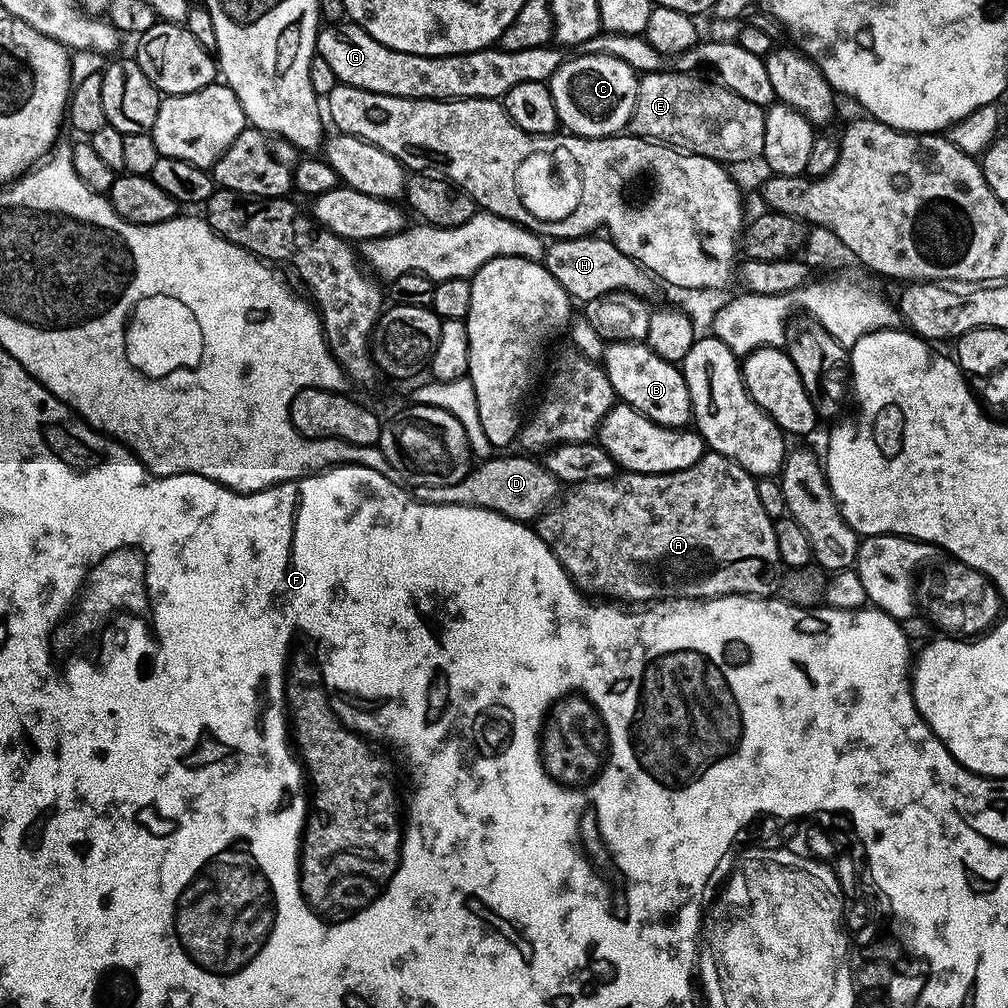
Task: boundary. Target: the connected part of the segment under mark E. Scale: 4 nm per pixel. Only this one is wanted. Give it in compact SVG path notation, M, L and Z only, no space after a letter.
M675 70L643 73L636 81L636 105L627 131L641 140L666 144L685 154L705 156L725 166L744 164L747 160L759 161L763 157L766 142L765 109L754 102L746 102L746 98L734 94L719 82L713 82L711 79L699 80L698 77L696 74Z

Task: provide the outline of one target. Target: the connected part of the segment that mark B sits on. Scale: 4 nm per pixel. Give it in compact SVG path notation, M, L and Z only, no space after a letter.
M609 343L604 350L602 367L608 373L608 381L617 397L646 418L667 428L681 430L693 423L690 390L684 381L683 371L670 361L658 358L647 343Z

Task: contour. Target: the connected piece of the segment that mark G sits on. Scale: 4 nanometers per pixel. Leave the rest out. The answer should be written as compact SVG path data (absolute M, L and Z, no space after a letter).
M351 22L329 24L321 27L316 33L316 55L326 58L326 62L334 69L337 81L349 84L362 90L370 90L378 94L404 96L407 100L495 100L503 98L518 82L548 82L559 70L566 56L559 47L545 46L505 52L493 46L483 52L467 52L461 56L419 56L406 54L393 48L388 48L382 42L375 40L366 30Z

